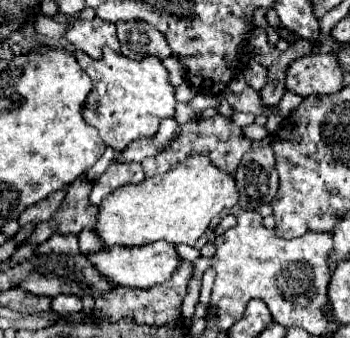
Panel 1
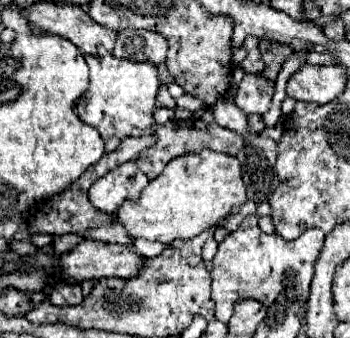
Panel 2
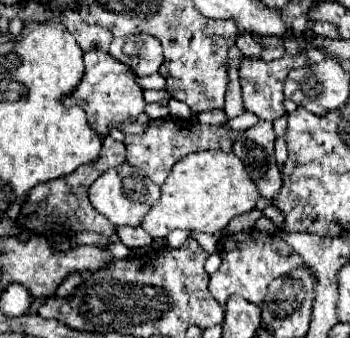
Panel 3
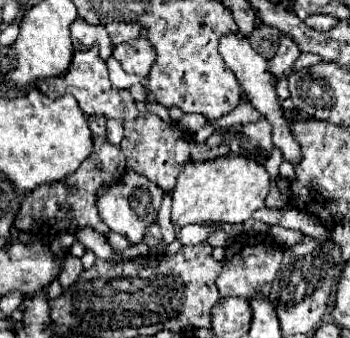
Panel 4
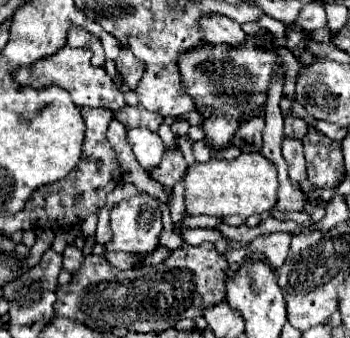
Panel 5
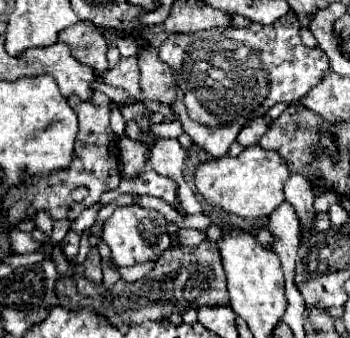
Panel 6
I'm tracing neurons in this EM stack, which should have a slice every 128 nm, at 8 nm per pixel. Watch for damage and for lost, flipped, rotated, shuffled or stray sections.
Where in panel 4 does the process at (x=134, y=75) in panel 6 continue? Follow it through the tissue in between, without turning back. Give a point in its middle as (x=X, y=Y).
(x=137, y=58)

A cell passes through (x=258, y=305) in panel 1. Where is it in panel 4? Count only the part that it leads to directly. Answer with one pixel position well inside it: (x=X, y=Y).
(x=231, y=317)

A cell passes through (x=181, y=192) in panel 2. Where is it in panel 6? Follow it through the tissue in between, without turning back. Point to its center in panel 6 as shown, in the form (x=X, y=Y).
(x=251, y=186)

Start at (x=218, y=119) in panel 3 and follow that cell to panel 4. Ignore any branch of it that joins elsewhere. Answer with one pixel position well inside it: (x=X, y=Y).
(x=191, y=124)

